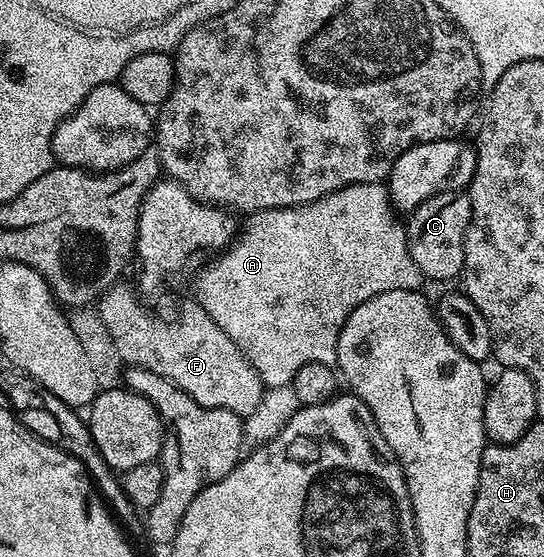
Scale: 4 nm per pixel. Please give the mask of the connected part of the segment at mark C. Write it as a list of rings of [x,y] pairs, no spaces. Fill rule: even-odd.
[[[454,189],[433,195],[429,199],[425,199],[425,203],[421,203],[417,208],[410,210],[408,217],[411,218],[406,218],[405,228],[409,243],[409,255],[413,255],[413,263],[417,263],[417,267],[421,267],[424,278],[428,282],[451,281],[454,277],[456,280],[462,274],[465,263],[465,237],[471,222],[470,192]]]

